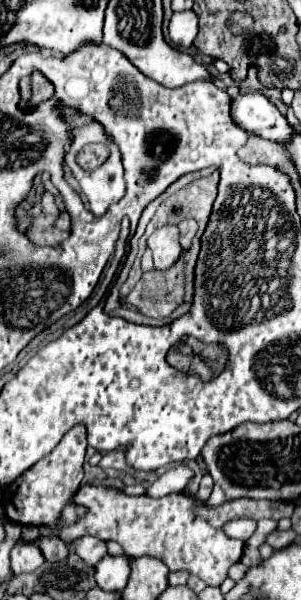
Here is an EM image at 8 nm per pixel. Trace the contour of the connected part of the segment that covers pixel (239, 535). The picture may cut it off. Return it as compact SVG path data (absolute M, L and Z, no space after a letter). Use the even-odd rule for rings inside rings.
M235 519L235 521L231 521L231 523L227 523L225 527L223 527L223 531L229 535L229 537L235 537L235 539L239 539L239 541L247 541L255 532L255 521L251 521L251 519Z

